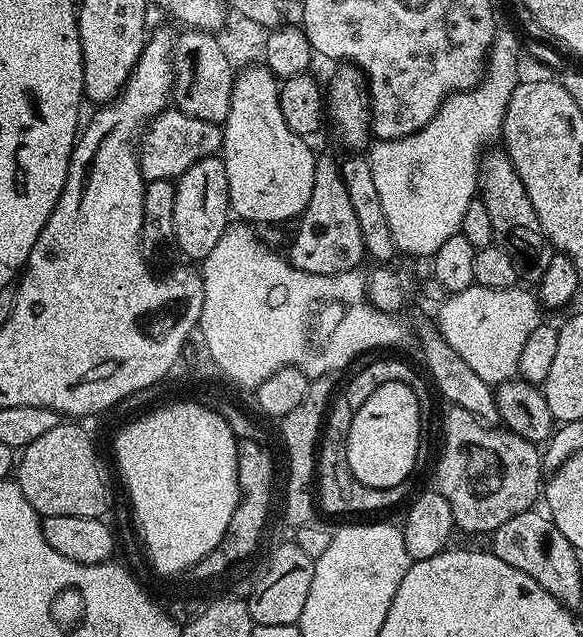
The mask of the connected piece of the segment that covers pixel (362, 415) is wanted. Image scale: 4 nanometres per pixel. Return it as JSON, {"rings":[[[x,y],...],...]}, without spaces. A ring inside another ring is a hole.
{"rings":[[[394,381],[377,387],[368,399],[364,399],[359,409],[354,410],[351,430],[346,437],[348,467],[352,467],[352,475],[356,475],[360,483],[373,489],[391,489],[397,485],[406,485],[409,482],[410,472],[418,461],[418,448],[422,445],[422,420],[424,414],[421,411],[421,403],[417,401],[412,387]]]}

